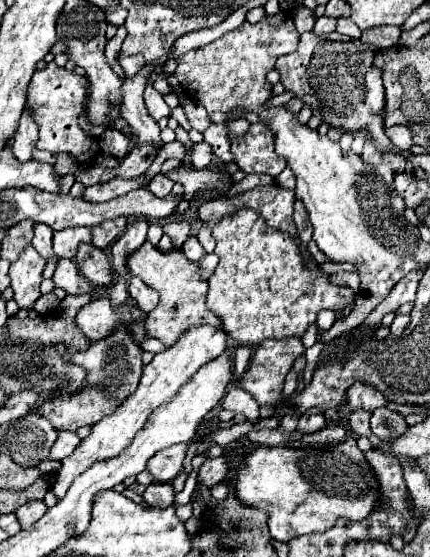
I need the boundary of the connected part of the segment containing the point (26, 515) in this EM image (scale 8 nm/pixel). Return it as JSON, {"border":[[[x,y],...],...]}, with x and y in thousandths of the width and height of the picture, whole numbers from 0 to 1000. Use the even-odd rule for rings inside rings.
{"border":[[[65,899],[60,907],[51,907],[42,917],[37,917],[37,928],[42,928],[42,939],[51,950],[70,946],[74,939],[84,939],[102,921],[107,921],[107,907],[102,899]]]}

